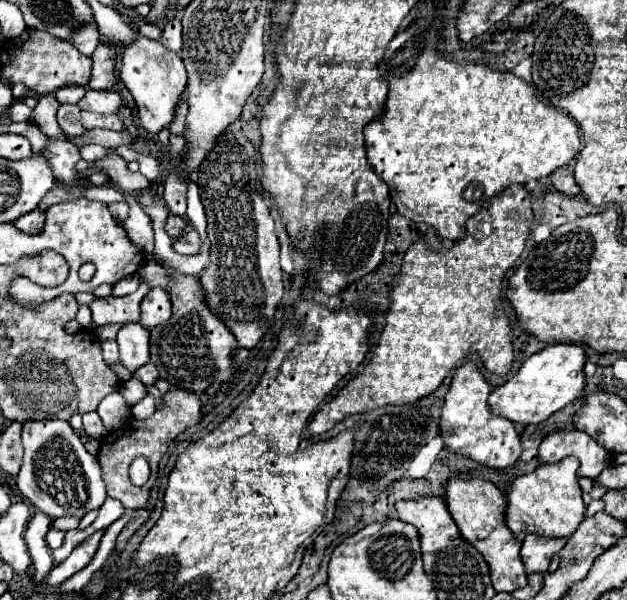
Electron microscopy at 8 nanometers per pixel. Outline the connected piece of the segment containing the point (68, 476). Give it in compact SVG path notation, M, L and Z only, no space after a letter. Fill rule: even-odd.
M32 420L22 424L24 462L16 476L18 490L32 506L50 514L50 518L78 516L100 508L106 500L106 488L100 478L100 464L96 456L88 454L80 436L66 420Z

